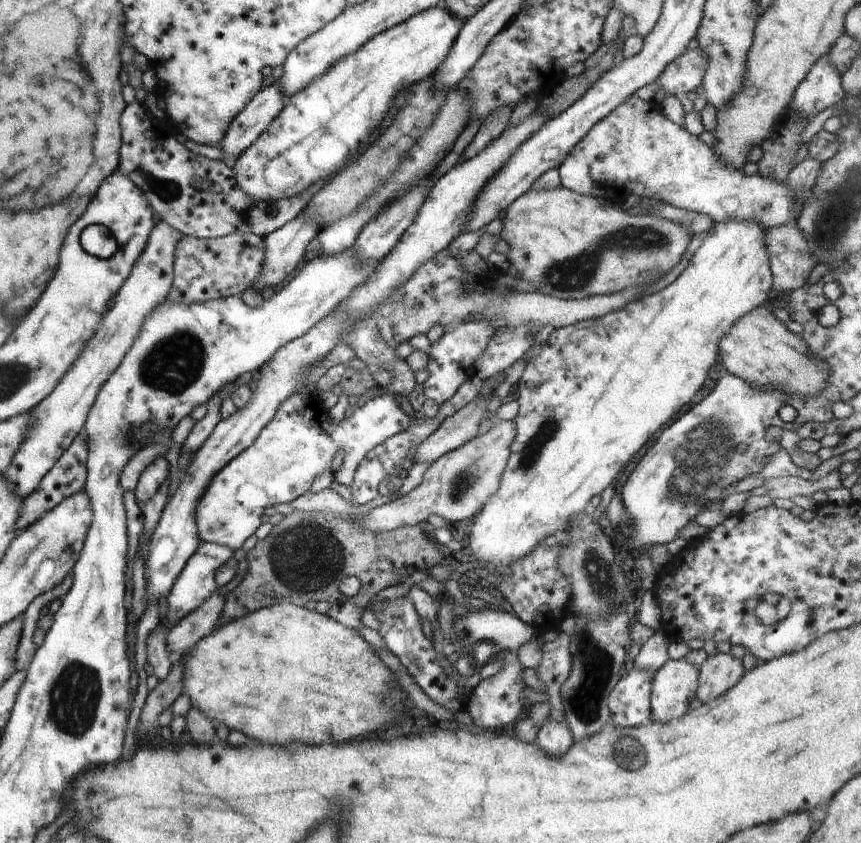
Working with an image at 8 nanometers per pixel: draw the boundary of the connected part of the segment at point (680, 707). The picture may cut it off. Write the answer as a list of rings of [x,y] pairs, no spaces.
[[[686,658],[671,659],[657,670],[652,678],[651,688],[651,720],[668,724],[672,720],[678,720],[689,711],[690,702],[696,697],[698,688],[699,668],[687,662]]]

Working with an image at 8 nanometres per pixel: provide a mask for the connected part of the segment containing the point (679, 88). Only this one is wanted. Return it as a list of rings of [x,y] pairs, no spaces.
[[[698,46],[691,52],[684,52],[656,78],[656,84],[665,94],[676,96],[680,92],[696,90],[701,85],[708,57],[698,52]]]

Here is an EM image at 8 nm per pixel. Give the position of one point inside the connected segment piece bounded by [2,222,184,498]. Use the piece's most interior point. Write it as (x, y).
(55, 423)

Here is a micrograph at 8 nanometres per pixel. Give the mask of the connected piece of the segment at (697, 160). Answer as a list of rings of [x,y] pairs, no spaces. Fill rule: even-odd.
[[[637,95],[630,96],[617,106],[606,118],[597,122],[580,139],[566,160],[559,166],[561,186],[588,196],[604,194],[602,190],[618,188],[626,192],[624,196],[634,195],[637,198],[657,198],[676,208],[705,214],[713,222],[756,222],[760,228],[769,229],[786,225],[789,221],[798,220],[808,197],[796,196],[788,181],[778,182],[774,178],[762,178],[757,175],[745,174],[743,169],[735,169],[712,152],[712,148],[703,143],[697,136],[688,134],[684,128],[674,124],[664,113],[659,104],[644,101]]]

